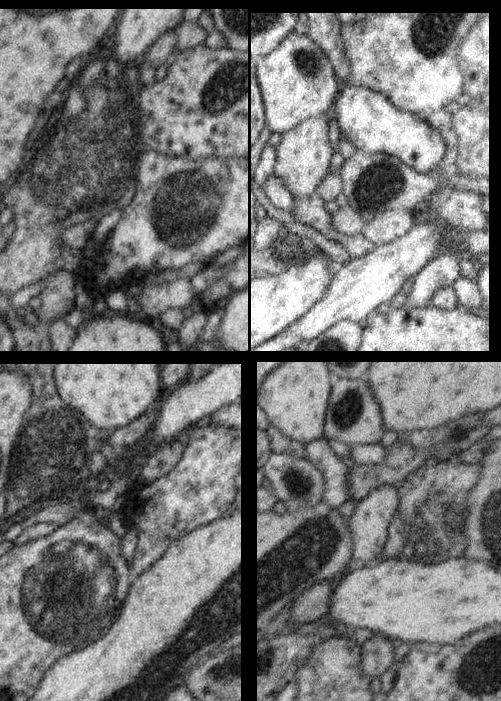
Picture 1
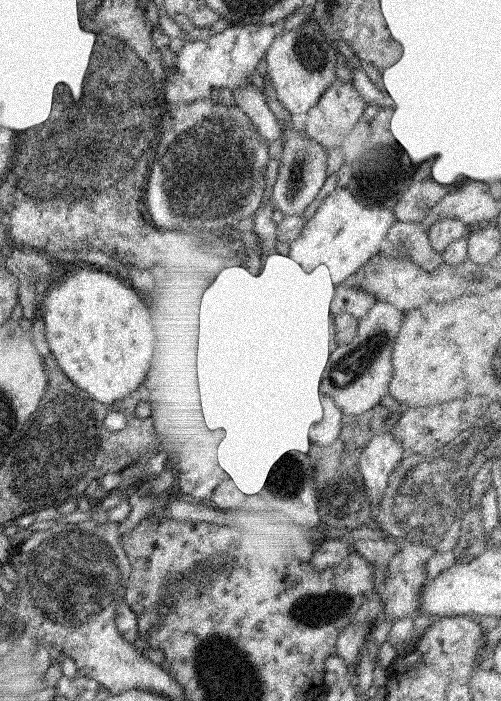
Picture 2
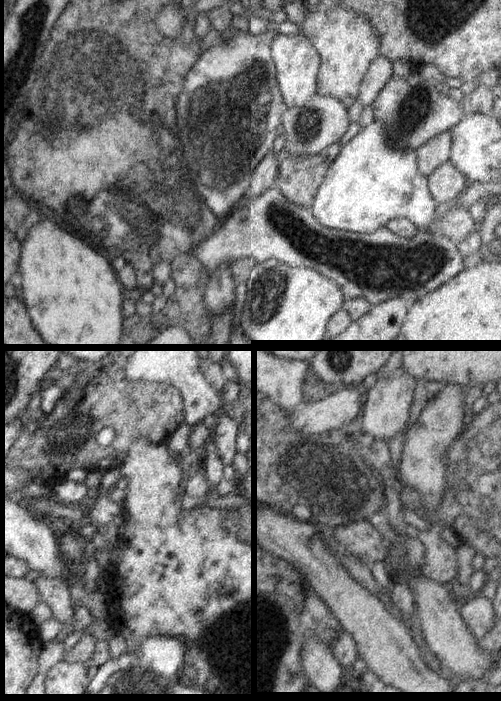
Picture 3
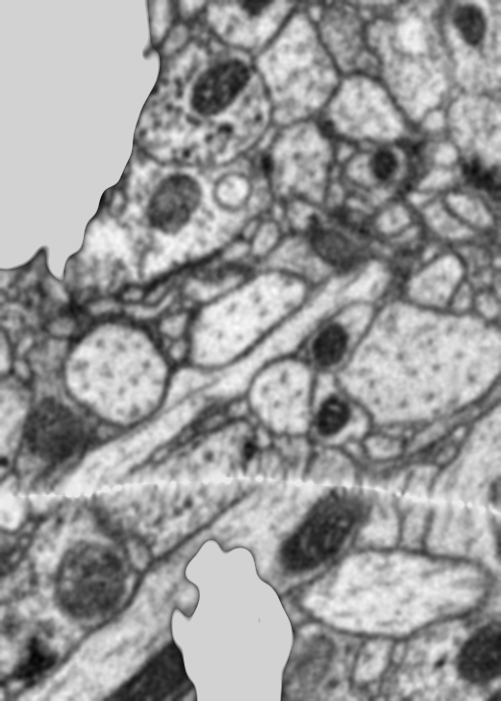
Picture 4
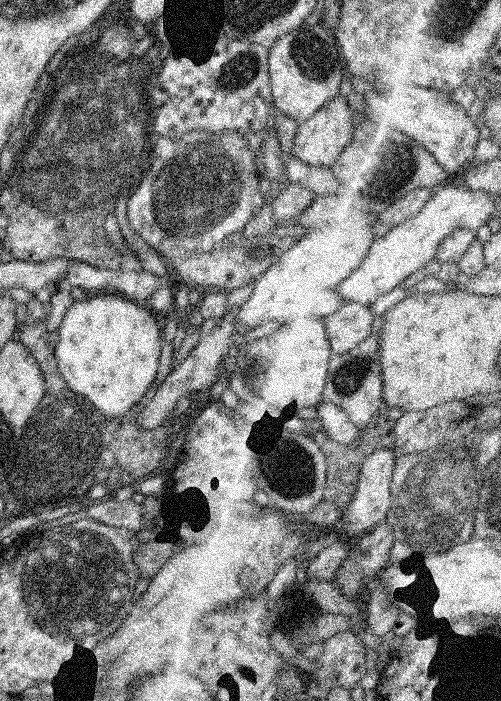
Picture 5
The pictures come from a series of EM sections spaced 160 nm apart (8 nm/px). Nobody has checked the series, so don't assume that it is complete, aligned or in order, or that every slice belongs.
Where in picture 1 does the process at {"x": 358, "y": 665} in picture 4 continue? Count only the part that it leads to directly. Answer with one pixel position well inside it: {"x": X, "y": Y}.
{"x": 378, "y": 654}

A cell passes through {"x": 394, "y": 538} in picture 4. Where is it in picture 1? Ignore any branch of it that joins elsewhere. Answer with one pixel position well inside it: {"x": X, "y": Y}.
{"x": 369, "y": 523}

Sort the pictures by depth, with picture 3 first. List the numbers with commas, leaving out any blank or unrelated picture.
3, 2, 5, 1, 4

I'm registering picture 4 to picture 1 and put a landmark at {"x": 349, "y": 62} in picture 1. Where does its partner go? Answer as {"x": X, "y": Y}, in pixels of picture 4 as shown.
{"x": 355, "y": 50}

